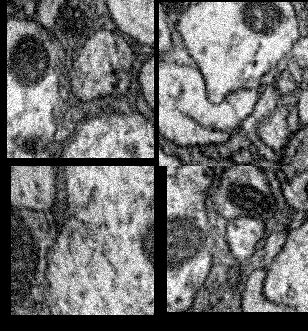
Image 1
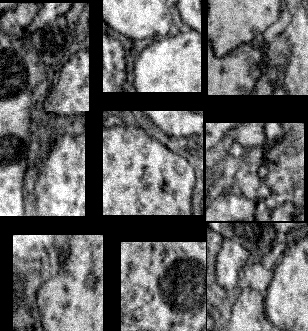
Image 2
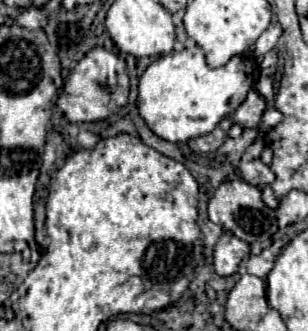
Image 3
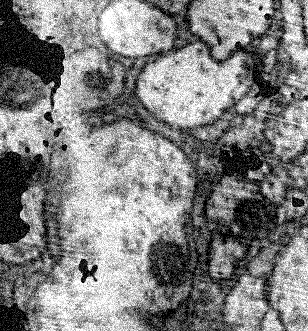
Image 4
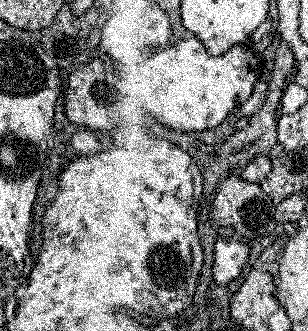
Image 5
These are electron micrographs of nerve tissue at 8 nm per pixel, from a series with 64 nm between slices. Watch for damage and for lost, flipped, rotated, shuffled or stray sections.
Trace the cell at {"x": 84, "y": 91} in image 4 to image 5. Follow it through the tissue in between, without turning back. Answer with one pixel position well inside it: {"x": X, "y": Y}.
{"x": 92, "y": 101}

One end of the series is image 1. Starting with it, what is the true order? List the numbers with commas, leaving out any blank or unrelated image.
1, 2, 3, 4, 5

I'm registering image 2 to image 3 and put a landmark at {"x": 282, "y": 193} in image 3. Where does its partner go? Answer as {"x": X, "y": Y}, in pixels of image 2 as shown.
{"x": 275, "y": 209}

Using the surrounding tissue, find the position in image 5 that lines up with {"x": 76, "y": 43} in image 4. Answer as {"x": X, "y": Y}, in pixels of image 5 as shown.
{"x": 82, "y": 56}

